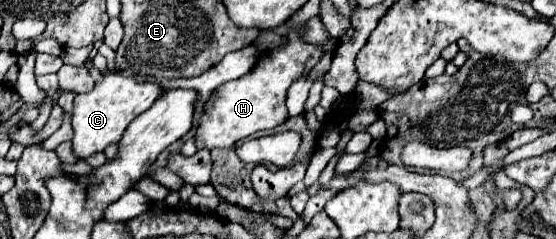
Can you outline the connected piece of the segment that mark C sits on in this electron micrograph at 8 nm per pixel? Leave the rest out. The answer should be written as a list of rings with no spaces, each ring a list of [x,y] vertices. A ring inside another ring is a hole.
[[[109,74],[103,76],[99,84],[87,94],[77,94],[73,102],[73,152],[77,158],[87,158],[95,152],[103,152],[109,144],[117,144],[125,132],[125,128],[163,92],[163,86],[159,82],[139,82],[131,76],[121,74]]]

